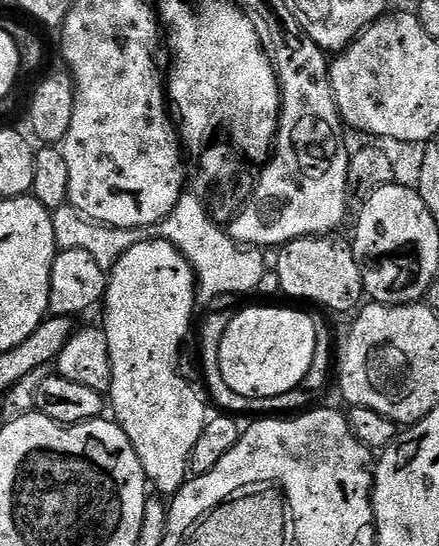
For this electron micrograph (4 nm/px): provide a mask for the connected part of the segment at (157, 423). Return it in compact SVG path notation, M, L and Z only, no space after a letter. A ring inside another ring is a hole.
M143 238L136 246L132 246L132 250L128 250L120 259L114 263L114 267L109 269L108 283L106 286L106 294L104 297L104 309L106 308L106 317L100 321L101 327L104 329L108 338L108 354L112 362L112 382L110 383L110 391L108 393L108 404L114 407L112 413L113 419L124 430L124 434L128 434L128 438L132 442L132 450L136 450L136 458L140 458L140 466L144 470L147 481L152 485L155 493L161 494L163 497L173 497L174 493L182 489L182 485L188 479L190 469L190 455L193 447L200 439L200 434L204 430L208 413L202 405L200 397L194 393L194 388L178 373L178 347L186 340L186 331L190 328L190 323L194 320L194 304L196 305L196 293L198 291L198 281L194 278L194 267L186 261L182 252L172 246L166 240L161 238Z

